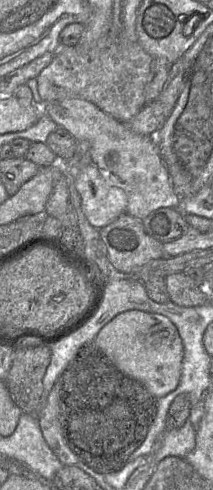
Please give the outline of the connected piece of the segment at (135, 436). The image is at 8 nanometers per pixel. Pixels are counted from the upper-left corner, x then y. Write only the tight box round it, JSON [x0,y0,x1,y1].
[56,341,157,474]

